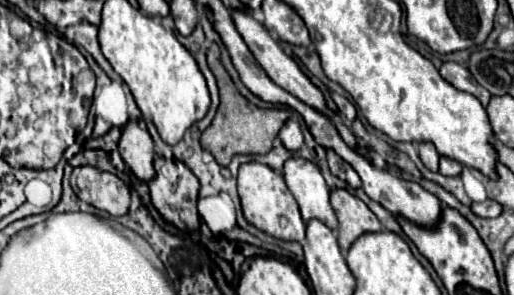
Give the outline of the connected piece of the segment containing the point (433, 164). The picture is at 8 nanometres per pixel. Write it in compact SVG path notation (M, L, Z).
M423 142L419 146L419 158L431 172L439 172L439 154L431 142Z

